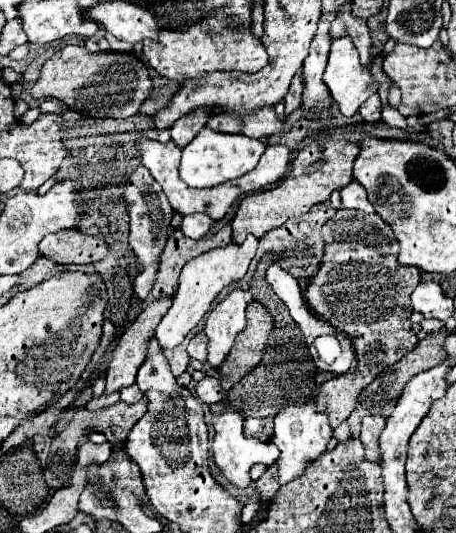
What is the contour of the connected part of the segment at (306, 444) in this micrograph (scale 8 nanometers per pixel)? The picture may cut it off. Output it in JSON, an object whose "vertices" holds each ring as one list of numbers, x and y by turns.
{"vertices":[[316,385,306,401,286,405,274,417,272,443,280,449,278,475,280,475,282,485,296,479,296,477,300,477,304,473,304,469,306,469,306,463,316,461,316,457,320,457,326,451,326,445,332,439,332,427,328,423,328,415,316,411,316,395,318,395,318,391,320,391,320,387]]}

